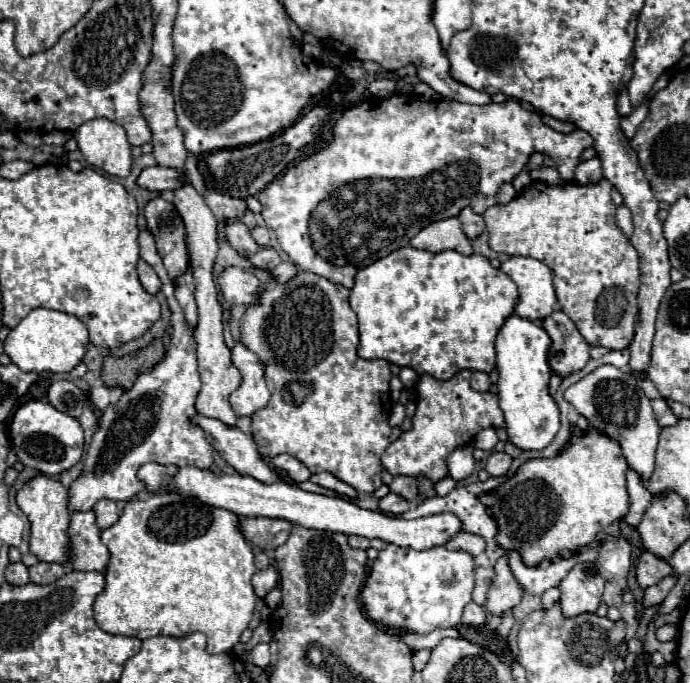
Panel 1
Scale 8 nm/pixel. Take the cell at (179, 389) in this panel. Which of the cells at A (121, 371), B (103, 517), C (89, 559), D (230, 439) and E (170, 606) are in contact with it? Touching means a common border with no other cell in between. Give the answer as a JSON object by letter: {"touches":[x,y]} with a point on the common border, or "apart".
{"A":{"touches":[148,370]},"B":{"touches":[105,498]},"C":{"touches":[81,510]},"D":{"touches":[202,431]},"E":{"touches":[133,497]}}

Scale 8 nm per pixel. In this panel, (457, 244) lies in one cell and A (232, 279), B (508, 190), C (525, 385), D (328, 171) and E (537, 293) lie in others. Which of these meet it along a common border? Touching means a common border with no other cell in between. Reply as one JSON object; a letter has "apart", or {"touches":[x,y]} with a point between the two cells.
{"A":"apart","B":"apart","C":"apart","D":{"touches":[429,224]},"E":"apart"}

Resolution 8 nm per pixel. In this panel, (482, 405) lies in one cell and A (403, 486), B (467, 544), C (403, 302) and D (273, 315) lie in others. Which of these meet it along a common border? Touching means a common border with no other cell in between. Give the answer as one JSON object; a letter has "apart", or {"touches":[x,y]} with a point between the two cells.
{"A":{"touches":[406,475]},"B":"apart","C":{"touches":[445,379]},"D":{"touches":[383,453]}}

